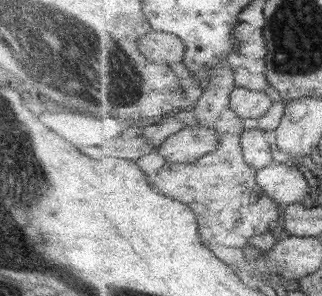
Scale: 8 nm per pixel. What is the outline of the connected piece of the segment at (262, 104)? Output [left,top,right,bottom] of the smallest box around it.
[230,86,273,121]

